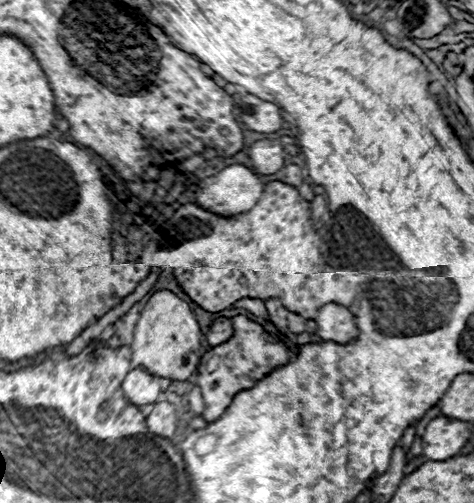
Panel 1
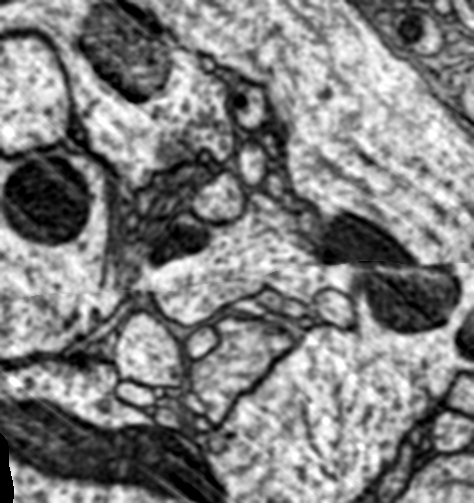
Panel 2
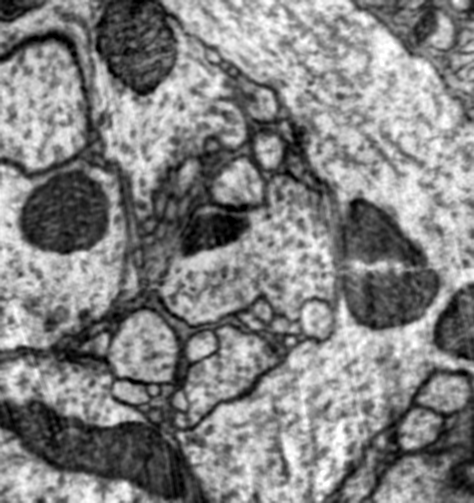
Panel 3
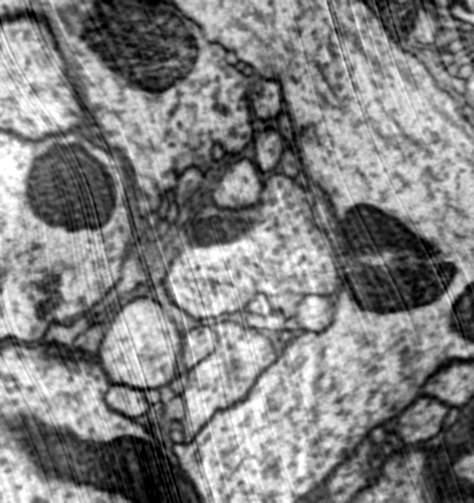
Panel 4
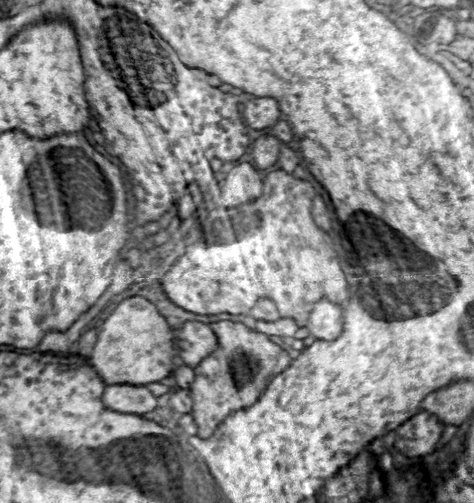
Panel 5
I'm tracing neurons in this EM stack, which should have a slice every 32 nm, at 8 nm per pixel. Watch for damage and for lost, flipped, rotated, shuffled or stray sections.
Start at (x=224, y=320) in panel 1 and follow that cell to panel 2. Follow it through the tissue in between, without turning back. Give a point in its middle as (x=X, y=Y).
(x=202, y=341)

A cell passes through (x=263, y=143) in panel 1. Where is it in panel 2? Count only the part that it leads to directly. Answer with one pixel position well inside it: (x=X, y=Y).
(x=252, y=163)

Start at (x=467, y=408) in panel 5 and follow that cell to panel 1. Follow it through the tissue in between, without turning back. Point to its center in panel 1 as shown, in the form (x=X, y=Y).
(x=467, y=398)

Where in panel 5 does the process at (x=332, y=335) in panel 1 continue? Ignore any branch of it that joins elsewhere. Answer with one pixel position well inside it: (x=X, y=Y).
(x=326, y=323)

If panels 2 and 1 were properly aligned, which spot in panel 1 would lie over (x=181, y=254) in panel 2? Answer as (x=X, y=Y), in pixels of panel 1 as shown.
(x=194, y=239)

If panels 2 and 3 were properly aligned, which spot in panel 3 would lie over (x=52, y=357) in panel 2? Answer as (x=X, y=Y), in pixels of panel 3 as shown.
(x=41, y=355)

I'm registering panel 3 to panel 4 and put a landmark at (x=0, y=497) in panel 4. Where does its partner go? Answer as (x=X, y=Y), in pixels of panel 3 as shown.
(x=9, y=488)

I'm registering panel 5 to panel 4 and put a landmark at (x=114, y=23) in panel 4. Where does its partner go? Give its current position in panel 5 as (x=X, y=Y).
(x=115, y=41)

